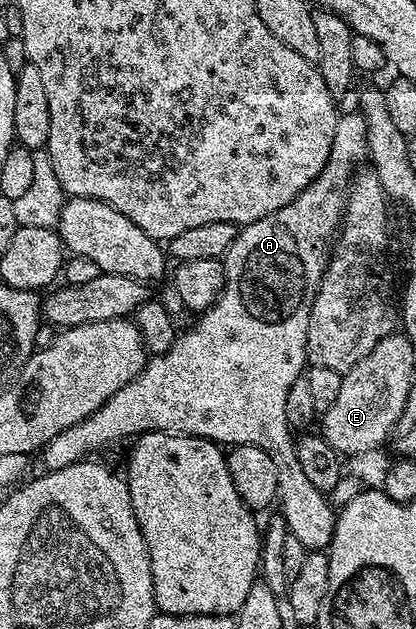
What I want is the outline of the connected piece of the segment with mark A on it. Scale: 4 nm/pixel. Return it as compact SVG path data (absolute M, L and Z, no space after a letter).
M352 111L352 113L341 112L336 118L334 143L330 147L330 159L326 163L326 167L322 167L320 174L293 201L286 203L286 207L282 207L278 211L274 211L254 223L243 226L237 232L234 243L222 258L224 262L224 286L222 287L220 296L216 299L216 304L199 314L195 318L196 326L193 329L186 330L181 337L179 334L165 353L149 356L145 360L144 370L134 379L130 379L130 383L126 383L126 387L122 387L122 391L114 391L114 395L110 395L110 399L106 403L102 403L102 407L98 407L98 411L94 411L86 419L82 419L82 423L78 423L74 427L66 427L66 431L54 435L54 439L50 439L50 443L45 445L42 450L42 456L44 456L43 468L47 472L53 473L62 467L70 467L74 463L85 460L89 455L95 454L92 453L95 449L104 449L107 445L114 444L115 441L120 440L122 437L132 439L142 433L177 433L178 435L186 435L187 437L204 437L208 441L216 442L221 447L257 445L267 451L270 459L274 459L274 467L278 467L278 483L280 484L278 506L280 505L281 511L284 512L282 514L282 520L290 536L298 539L298 543L302 543L302 547L309 551L327 550L334 535L337 510L335 508L332 509L331 503L328 502L329 498L321 493L318 487L314 487L314 483L310 483L310 479L306 479L306 475L302 471L302 463L298 463L294 436L292 437L292 429L288 426L288 396L292 393L292 384L295 381L297 384L301 380L302 374L306 369L306 362L308 361L310 311L316 298L316 292L320 289L320 284L324 278L324 269L328 265L330 256L330 246L333 244L334 238L337 236L344 219L344 205L348 202L348 186L354 180L354 174L361 164L359 161L361 160L363 162L367 156L368 140L366 139L366 123L364 122L363 115L359 111Z

